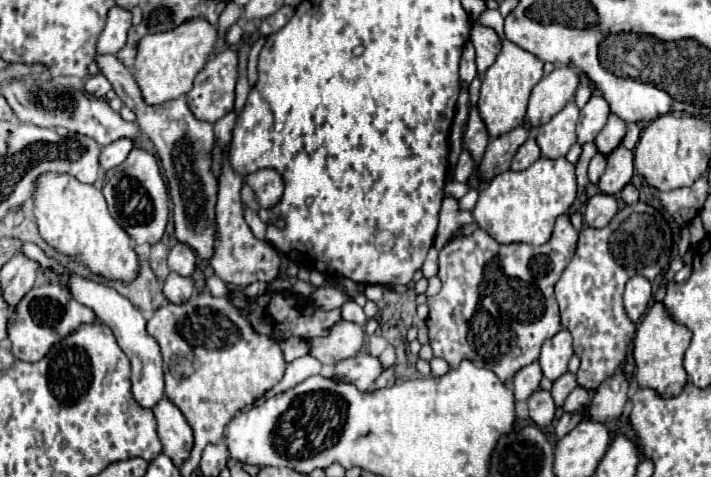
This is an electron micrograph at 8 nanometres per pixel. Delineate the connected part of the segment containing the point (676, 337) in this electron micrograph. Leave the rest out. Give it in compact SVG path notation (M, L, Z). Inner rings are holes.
M653 302L641 324L637 326L637 334L633 340L633 356L635 356L635 380L641 388L655 388L663 396L675 396L681 392L687 382L687 372L683 368L683 354L689 346L691 330L687 326L675 322L663 302Z

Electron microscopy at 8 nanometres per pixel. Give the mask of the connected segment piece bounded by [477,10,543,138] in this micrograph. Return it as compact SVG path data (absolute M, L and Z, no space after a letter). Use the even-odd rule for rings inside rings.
M485 10L477 22L481 22L483 26L489 26L497 32L497 36L501 38L501 52L497 56L497 60L493 62L493 66L489 66L483 84L481 84L481 96L479 96L479 112L481 118L489 130L491 138L497 138L509 130L513 130L515 126L523 124L525 114L527 114L527 102L531 96L533 86L543 78L543 62L533 56L531 52L515 46L511 40L507 40L507 36L503 34L503 26L501 26L501 14L499 10Z

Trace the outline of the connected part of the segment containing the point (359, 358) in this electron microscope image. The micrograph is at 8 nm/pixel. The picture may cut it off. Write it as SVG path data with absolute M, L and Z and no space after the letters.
M357 354L353 358L337 362L333 378L339 378L343 382L351 382L359 390L365 392L365 390L369 390L375 384L375 380L379 378L381 372L383 372L383 366L381 366L381 362L375 356Z

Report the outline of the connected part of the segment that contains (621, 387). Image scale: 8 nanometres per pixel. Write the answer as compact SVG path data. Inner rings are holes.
M621 372L603 380L601 386L595 390L595 396L589 406L591 420L609 422L619 418L627 402L627 390L629 390L627 378Z

